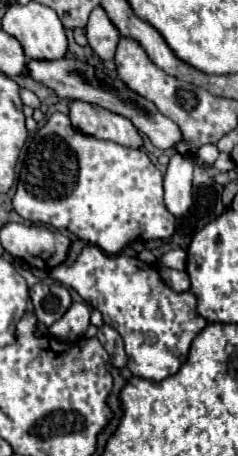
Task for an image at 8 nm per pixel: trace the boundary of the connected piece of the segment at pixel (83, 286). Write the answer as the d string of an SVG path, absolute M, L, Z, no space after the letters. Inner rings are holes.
M86 246L72 266L56 266L50 278L74 288L84 302L102 314L104 324L112 326L124 340L128 370L148 380L164 380L188 358L188 346L206 320L196 314L196 296L178 294L160 282L156 266L132 256L108 256L96 246Z

